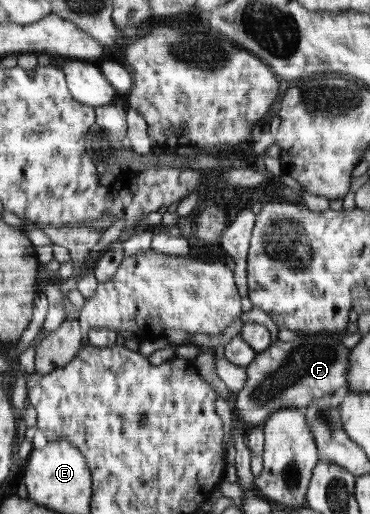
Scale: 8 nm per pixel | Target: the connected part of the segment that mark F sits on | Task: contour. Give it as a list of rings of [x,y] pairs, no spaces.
[[[299,333],[295,340],[270,342],[268,349],[257,352],[255,358],[246,367],[246,382],[240,392],[233,393],[235,401],[233,407],[238,411],[238,419],[253,426],[263,425],[274,411],[284,407],[298,407],[303,409],[314,398],[332,397],[334,393],[342,393],[348,385],[348,358],[352,349],[347,348],[342,342],[343,333],[305,334]]]

